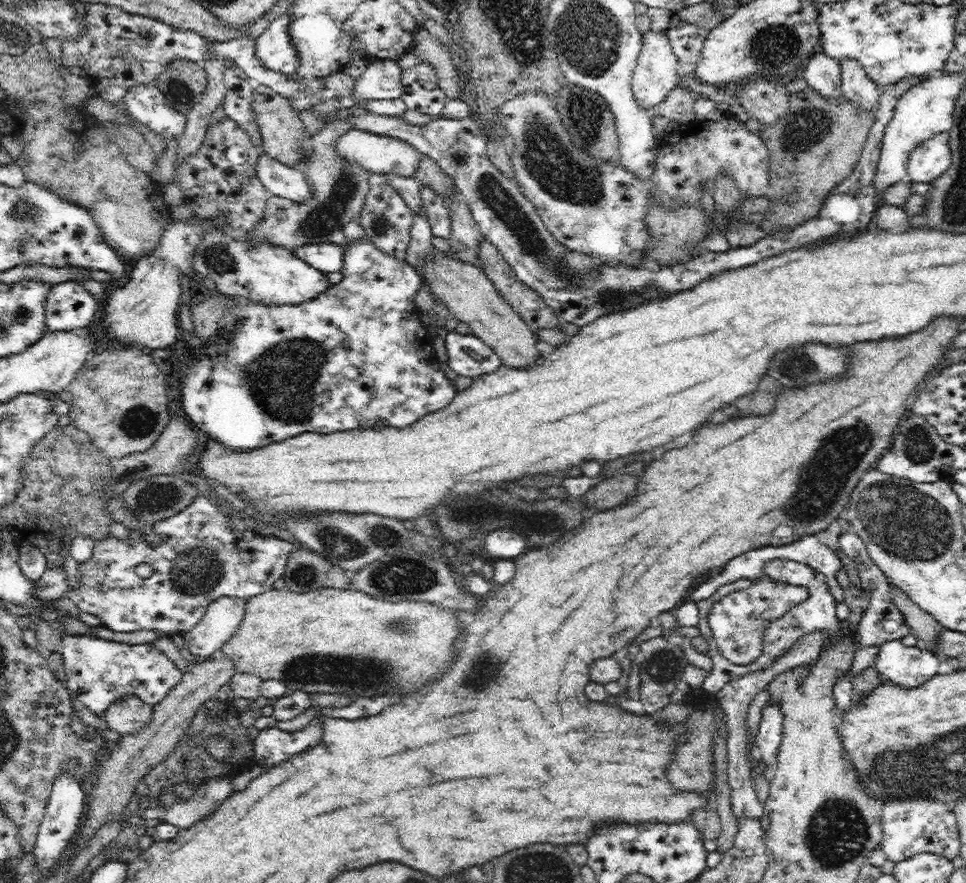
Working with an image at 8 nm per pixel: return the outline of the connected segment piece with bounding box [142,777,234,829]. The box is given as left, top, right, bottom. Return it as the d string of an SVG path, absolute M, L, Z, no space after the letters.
M210 778L186 802L177 802L165 808L150 806L142 814L146 820L160 820L179 829L188 828L212 815L233 794L231 778Z

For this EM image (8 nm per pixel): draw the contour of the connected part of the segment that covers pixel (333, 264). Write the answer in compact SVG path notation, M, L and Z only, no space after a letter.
M304 244L304 246L298 246L293 252L310 266L325 273L340 272L344 266L344 245Z

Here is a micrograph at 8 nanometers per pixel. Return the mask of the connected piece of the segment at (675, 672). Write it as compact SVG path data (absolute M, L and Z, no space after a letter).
M659 636L644 640L641 644L639 653L636 657L636 663L639 668L639 677L641 678L639 700L643 704L643 709L648 714L658 712L661 708L671 703L670 694L674 692L676 684L682 678L684 668L689 664L686 657L686 650L680 646L670 643L669 638Z

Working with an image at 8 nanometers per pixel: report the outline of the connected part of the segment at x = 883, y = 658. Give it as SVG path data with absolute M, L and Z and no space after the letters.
M889 640L879 646L874 667L884 682L914 688L930 680L938 672L941 661L930 649L906 646L902 640Z

